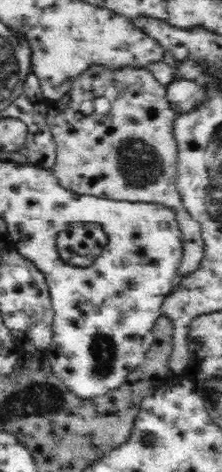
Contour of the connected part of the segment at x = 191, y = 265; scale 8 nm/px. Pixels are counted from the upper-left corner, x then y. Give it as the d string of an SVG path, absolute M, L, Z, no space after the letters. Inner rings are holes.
M92 67L83 72L74 81L68 96L53 104L53 110L47 115L47 122L56 144L57 157L54 164L54 176L62 188L72 190L76 194L92 194L110 200L130 200L130 202L146 202L166 204L174 208L182 239L181 267L178 277L188 275L199 265L203 257L204 244L200 223L192 220L189 212L184 210L181 198L176 192L176 160L178 143L175 138L174 124L178 116L173 114L167 102L165 85L159 83L156 77L146 68L116 68L108 70L102 67ZM105 97L112 102L112 108L105 115L80 116L79 108L86 101Z

